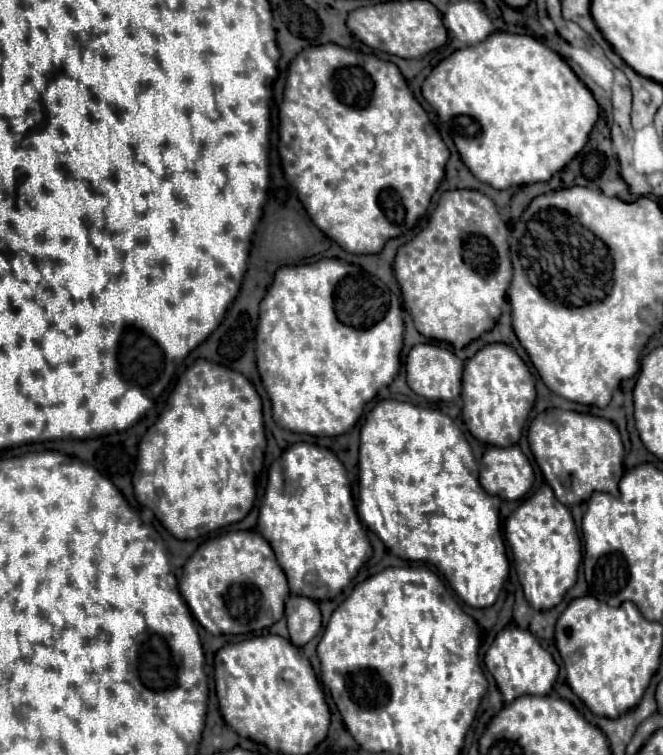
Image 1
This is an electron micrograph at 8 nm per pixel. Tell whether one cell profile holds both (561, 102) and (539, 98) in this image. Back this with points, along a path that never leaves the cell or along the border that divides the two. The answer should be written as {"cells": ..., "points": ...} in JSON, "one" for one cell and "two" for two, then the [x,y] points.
{"cells":"one","points":[[550,104]]}

